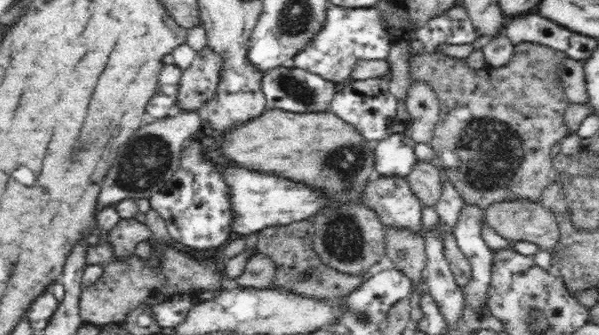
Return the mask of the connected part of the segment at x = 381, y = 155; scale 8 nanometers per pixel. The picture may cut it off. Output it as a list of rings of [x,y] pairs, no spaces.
[[[394,133],[375,145],[374,175],[406,177],[417,161],[415,142],[405,134]]]

